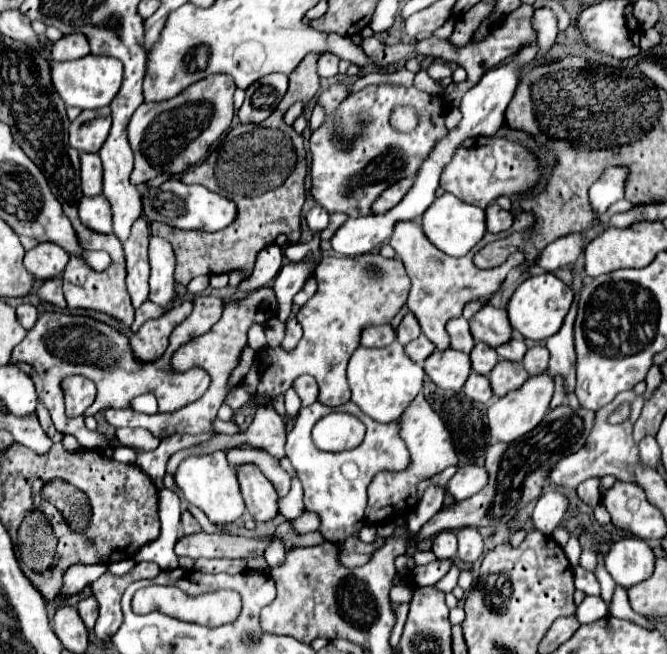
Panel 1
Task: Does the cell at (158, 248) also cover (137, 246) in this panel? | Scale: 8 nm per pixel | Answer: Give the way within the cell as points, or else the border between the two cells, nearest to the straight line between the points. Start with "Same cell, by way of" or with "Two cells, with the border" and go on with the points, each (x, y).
Two cells, with the border (148, 298), (150, 292), (150, 286), (148, 283), (148, 279), (150, 276), (150, 264), (148, 261), (148, 247), (150, 242), (150, 235)

